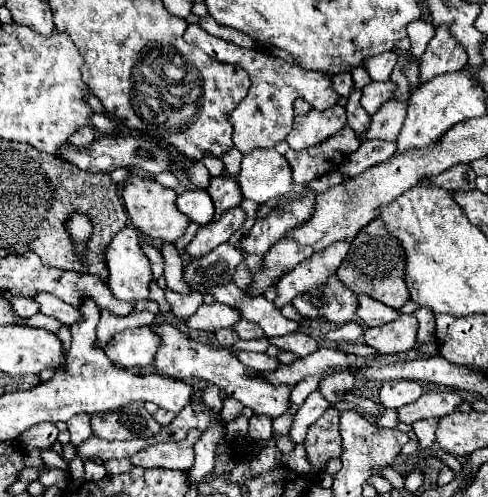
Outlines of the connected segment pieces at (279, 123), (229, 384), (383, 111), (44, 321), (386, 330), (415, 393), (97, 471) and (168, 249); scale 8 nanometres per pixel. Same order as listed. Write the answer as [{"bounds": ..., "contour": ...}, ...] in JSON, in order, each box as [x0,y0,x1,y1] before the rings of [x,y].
[{"bounds":[185,23,339,155],"contour":[[[199,23],[187,27],[185,41],[189,45],[199,47],[209,57],[213,57],[221,63],[239,65],[249,73],[249,77],[251,77],[249,93],[237,105],[237,109],[233,109],[231,115],[229,115],[229,123],[233,127],[233,143],[243,155],[251,153],[257,147],[273,149],[279,141],[285,139],[285,135],[289,135],[291,125],[293,125],[293,101],[295,99],[301,97],[319,111],[333,107],[339,99],[337,91],[333,89],[331,75],[321,75],[321,71],[305,71],[305,69],[295,67],[295,65],[287,63],[285,59],[281,59],[277,55],[271,55],[271,53],[265,53],[261,49],[237,47],[231,41],[209,35]]]},{"bounds":[149,323,291,419],"contour":[[[153,323],[149,327],[151,327],[151,331],[157,331],[157,335],[161,335],[161,347],[157,349],[157,355],[153,359],[153,367],[157,369],[157,373],[173,375],[173,379],[181,379],[181,381],[197,381],[199,379],[199,381],[215,383],[227,397],[241,401],[245,407],[251,407],[253,413],[265,413],[273,419],[283,415],[289,409],[291,387],[287,387],[287,385],[275,387],[265,379],[253,377],[251,371],[245,369],[237,361],[237,357],[233,355],[231,349],[209,345],[199,339],[191,339],[189,335],[185,335],[179,327],[175,327],[171,323]]]},{"bounds":[359,99,409,141],"contour":[[[397,99],[385,101],[381,109],[371,117],[369,131],[365,131],[365,135],[361,135],[359,141],[365,141],[365,139],[395,141],[405,121],[407,107],[409,107],[409,101],[397,101]]]},{"bounds":[21,312,63,333],"contour":[[[39,312],[32,317],[25,319],[21,325],[34,328],[44,328],[48,331],[56,333],[62,327],[63,323],[54,317],[46,316]]]},{"bounds":[363,315,417,355],"contour":[[[401,315],[389,325],[367,329],[363,339],[381,355],[411,351],[417,345],[417,319],[413,315]]]},{"bounds":[379,381,423,409],"contour":[[[397,381],[397,383],[383,383],[379,389],[379,399],[383,407],[399,409],[403,405],[415,403],[423,395],[423,389],[417,381]]]},{"bounds":[85,461,105,481],"contour":[[[85,461],[85,479],[89,479],[89,481],[99,481],[99,479],[103,479],[105,477],[105,467],[101,467],[101,465],[97,465],[97,463],[93,463],[93,461]]]},{"bounds":[161,243,189,293],"contour":[[[161,243],[161,255],[165,259],[165,279],[167,287],[179,293],[189,293],[187,285],[181,281],[181,255],[173,243]]]}]

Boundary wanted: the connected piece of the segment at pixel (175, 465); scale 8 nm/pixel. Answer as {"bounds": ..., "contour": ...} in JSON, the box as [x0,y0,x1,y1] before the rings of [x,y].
{"bounds":[131,430,201,471],"contour":[[[199,430],[189,431],[187,439],[183,441],[167,441],[167,443],[153,443],[137,455],[131,455],[131,463],[139,467],[167,467],[167,469],[179,469],[189,471],[193,467],[193,446],[201,437]]]}

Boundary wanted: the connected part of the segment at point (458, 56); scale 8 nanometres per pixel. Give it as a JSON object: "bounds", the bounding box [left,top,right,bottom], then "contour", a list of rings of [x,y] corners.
{"bounds":[419,27,467,85],"contour":[[[437,27],[435,37],[429,41],[423,57],[419,59],[419,85],[437,75],[455,73],[463,69],[465,63],[467,53],[461,51],[461,45],[451,37],[445,27]]]}

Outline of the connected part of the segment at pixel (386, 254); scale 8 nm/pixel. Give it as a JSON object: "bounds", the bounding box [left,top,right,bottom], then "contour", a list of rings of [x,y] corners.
{"bounds":[337,219,409,309],"contour":[[[375,219],[373,223],[369,223],[369,227],[365,227],[365,231],[361,231],[361,235],[357,235],[351,243],[351,249],[347,253],[347,257],[343,259],[337,277],[341,279],[341,283],[345,283],[345,287],[349,287],[357,297],[361,295],[369,295],[393,309],[403,307],[409,301],[409,291],[405,287],[405,255],[403,249],[399,245],[397,239],[393,239],[383,221]]]}

